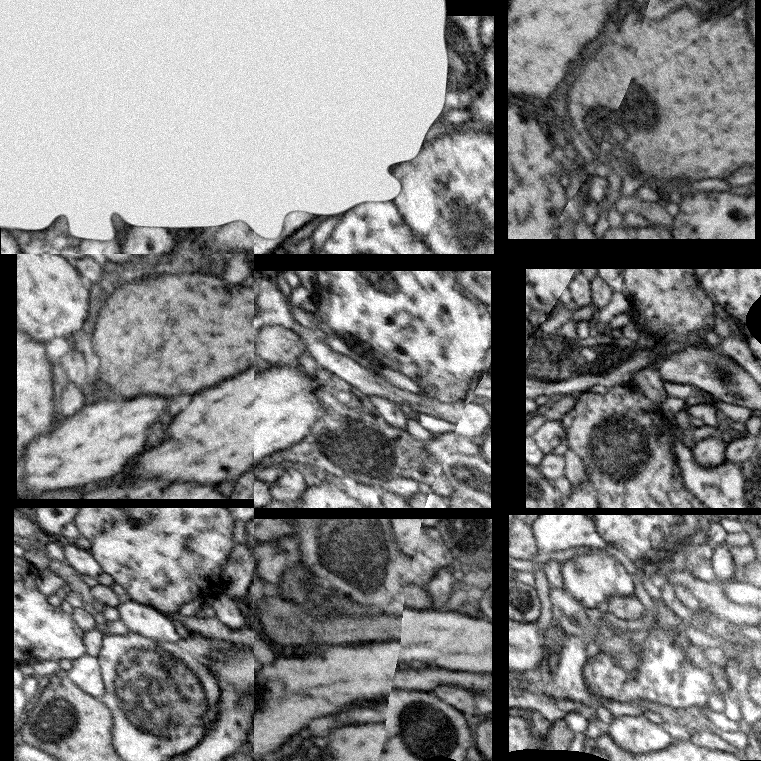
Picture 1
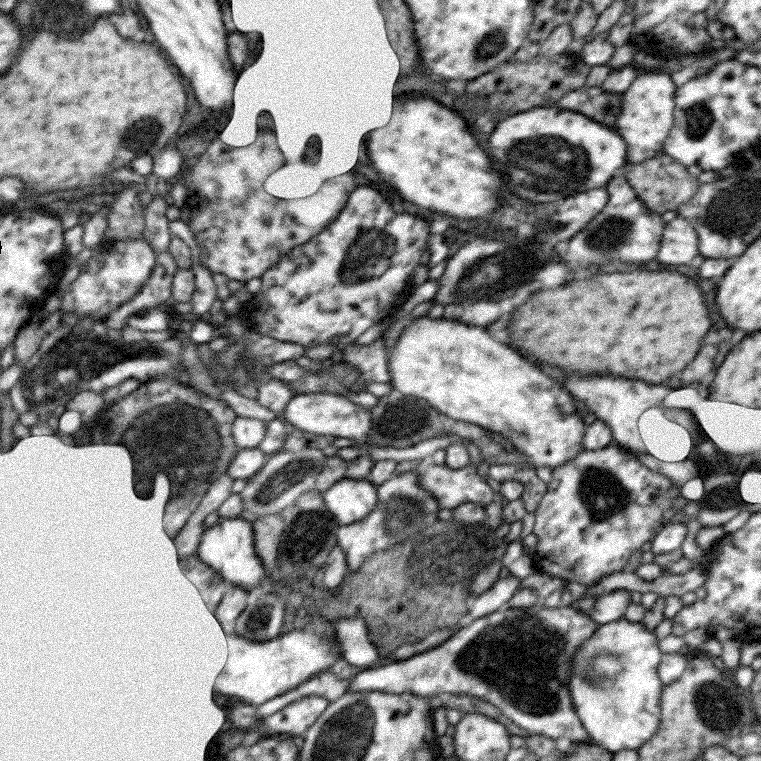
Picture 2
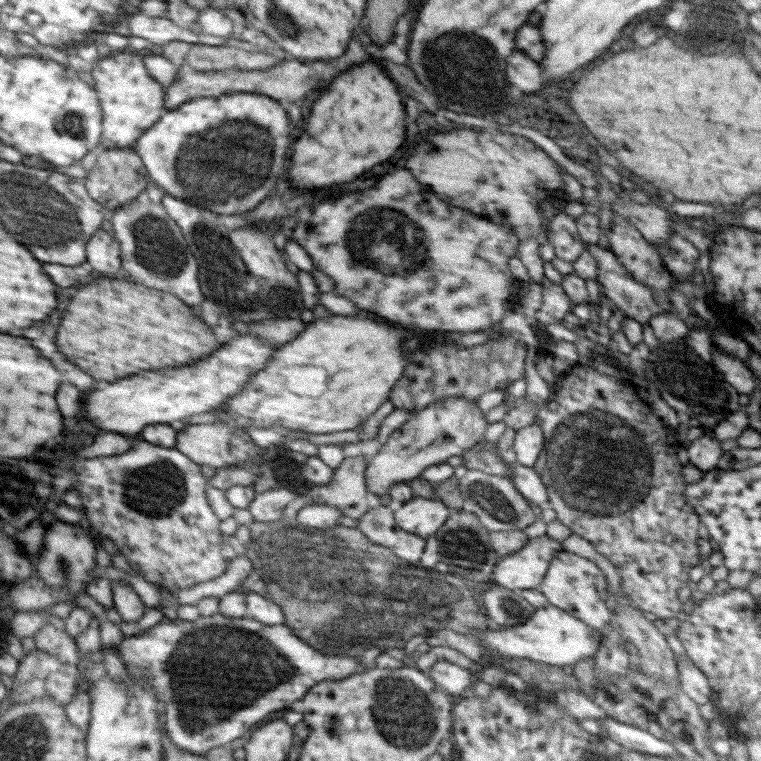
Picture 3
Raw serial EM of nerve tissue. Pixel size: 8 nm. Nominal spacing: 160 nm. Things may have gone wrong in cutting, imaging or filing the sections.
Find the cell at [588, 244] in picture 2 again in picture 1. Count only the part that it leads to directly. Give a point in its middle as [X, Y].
[147, 236]

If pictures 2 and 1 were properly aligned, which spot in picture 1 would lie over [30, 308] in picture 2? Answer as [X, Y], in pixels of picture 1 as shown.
[736, 311]

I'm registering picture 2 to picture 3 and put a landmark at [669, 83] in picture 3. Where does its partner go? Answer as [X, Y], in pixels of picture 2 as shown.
[104, 66]

